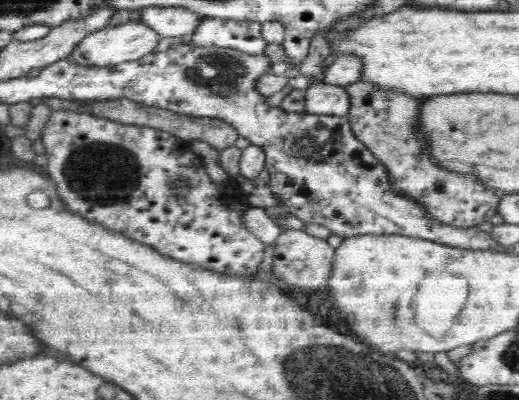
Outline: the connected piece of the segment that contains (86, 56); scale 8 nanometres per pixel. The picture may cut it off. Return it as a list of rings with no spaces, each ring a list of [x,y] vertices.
[[[141,19],[129,20],[125,24],[92,32],[68,57],[89,65],[113,65],[122,61],[133,61],[154,52],[158,48],[161,37],[156,29]]]

